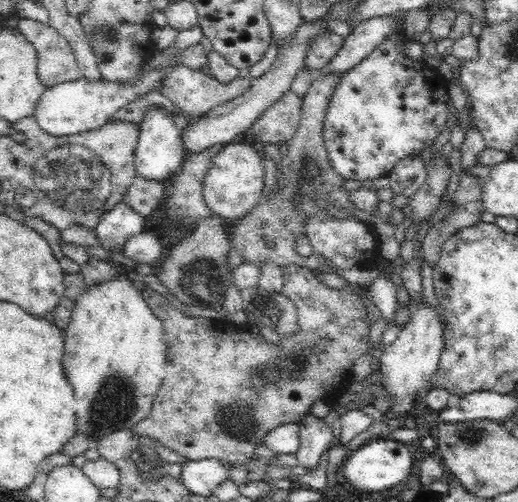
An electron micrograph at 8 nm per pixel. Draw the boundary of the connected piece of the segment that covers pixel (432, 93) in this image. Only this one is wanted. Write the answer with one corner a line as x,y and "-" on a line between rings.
387,35
371,55
346,71
328,104
323,141
333,170
346,180
363,182
387,176
398,161
427,151
432,143
441,148
451,115
467,119
466,108
451,111
444,72
439,74
426,62
411,61
401,55
396,47
401,35

